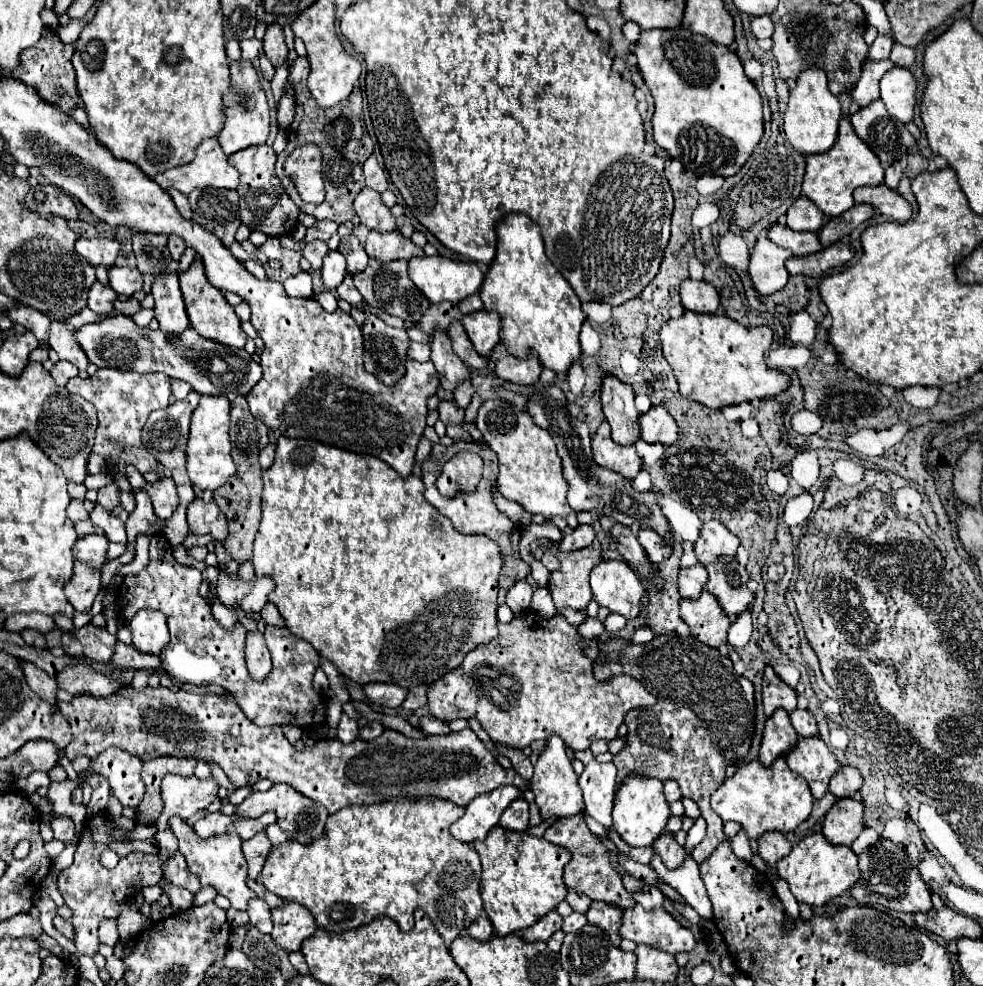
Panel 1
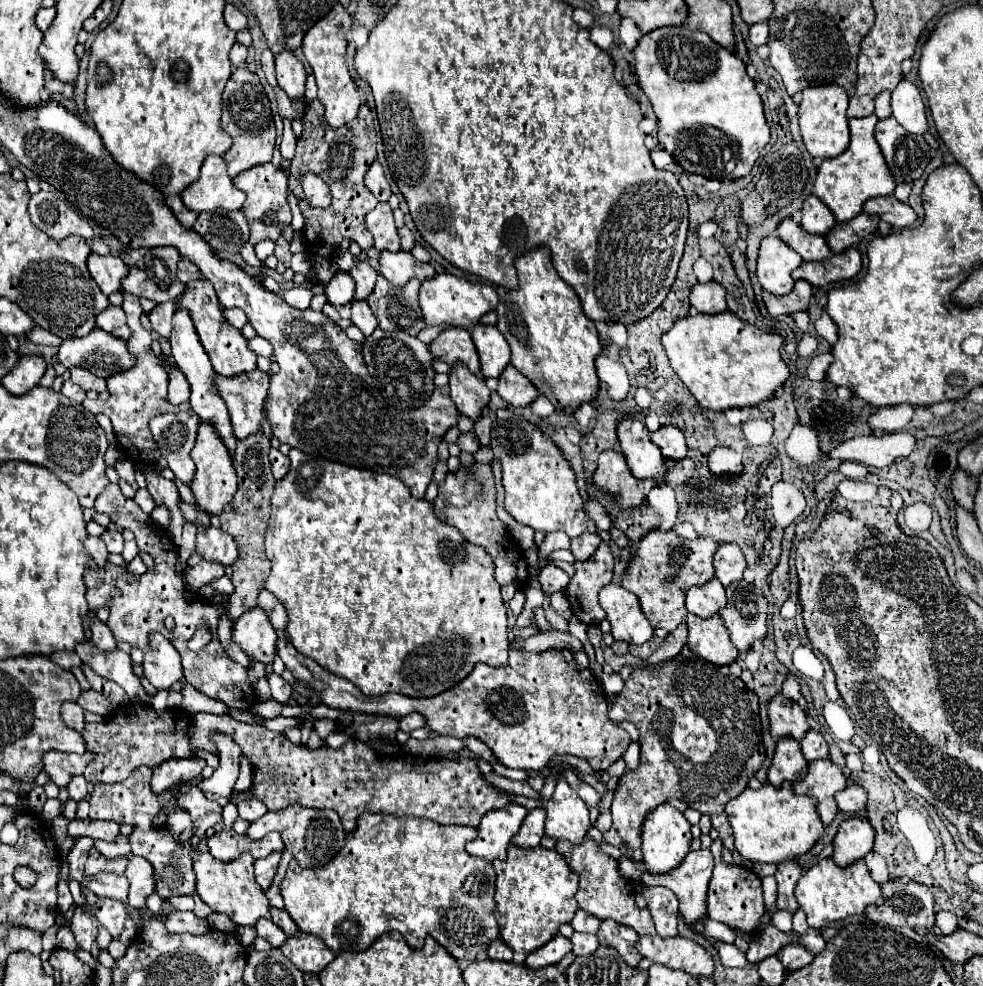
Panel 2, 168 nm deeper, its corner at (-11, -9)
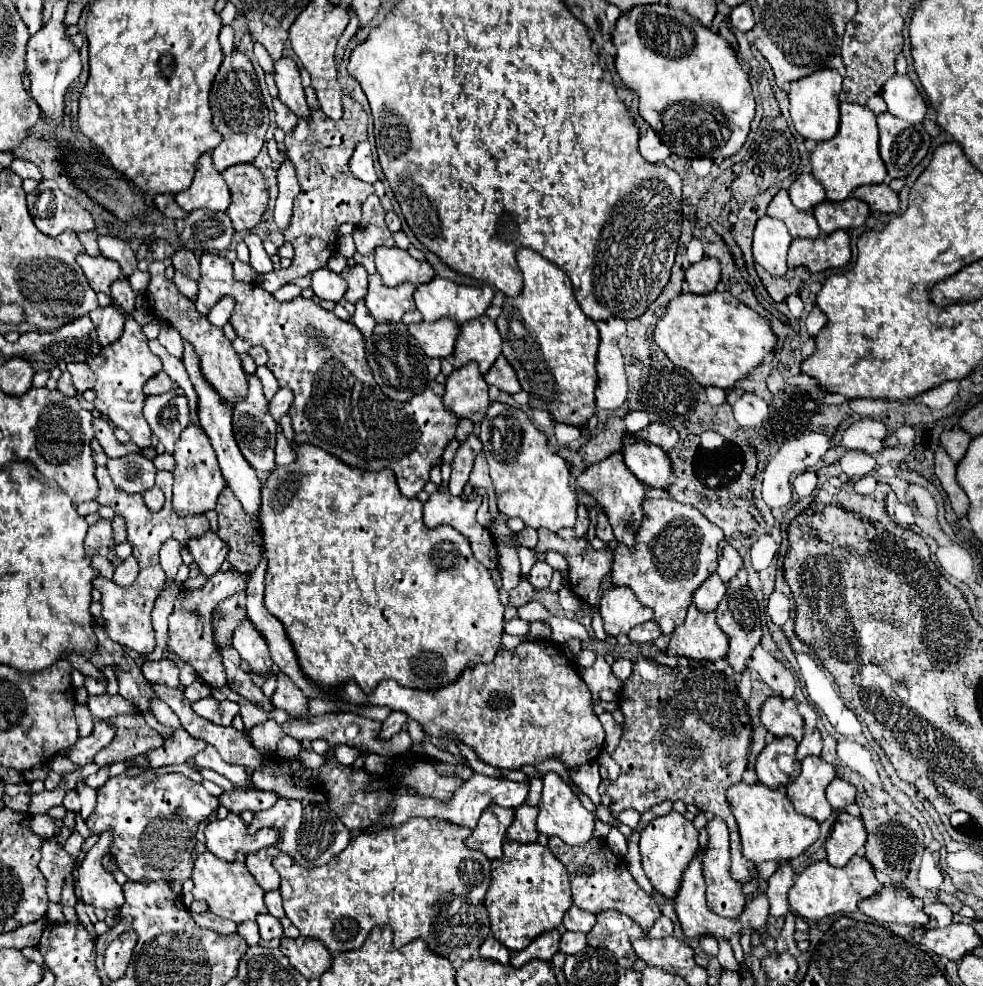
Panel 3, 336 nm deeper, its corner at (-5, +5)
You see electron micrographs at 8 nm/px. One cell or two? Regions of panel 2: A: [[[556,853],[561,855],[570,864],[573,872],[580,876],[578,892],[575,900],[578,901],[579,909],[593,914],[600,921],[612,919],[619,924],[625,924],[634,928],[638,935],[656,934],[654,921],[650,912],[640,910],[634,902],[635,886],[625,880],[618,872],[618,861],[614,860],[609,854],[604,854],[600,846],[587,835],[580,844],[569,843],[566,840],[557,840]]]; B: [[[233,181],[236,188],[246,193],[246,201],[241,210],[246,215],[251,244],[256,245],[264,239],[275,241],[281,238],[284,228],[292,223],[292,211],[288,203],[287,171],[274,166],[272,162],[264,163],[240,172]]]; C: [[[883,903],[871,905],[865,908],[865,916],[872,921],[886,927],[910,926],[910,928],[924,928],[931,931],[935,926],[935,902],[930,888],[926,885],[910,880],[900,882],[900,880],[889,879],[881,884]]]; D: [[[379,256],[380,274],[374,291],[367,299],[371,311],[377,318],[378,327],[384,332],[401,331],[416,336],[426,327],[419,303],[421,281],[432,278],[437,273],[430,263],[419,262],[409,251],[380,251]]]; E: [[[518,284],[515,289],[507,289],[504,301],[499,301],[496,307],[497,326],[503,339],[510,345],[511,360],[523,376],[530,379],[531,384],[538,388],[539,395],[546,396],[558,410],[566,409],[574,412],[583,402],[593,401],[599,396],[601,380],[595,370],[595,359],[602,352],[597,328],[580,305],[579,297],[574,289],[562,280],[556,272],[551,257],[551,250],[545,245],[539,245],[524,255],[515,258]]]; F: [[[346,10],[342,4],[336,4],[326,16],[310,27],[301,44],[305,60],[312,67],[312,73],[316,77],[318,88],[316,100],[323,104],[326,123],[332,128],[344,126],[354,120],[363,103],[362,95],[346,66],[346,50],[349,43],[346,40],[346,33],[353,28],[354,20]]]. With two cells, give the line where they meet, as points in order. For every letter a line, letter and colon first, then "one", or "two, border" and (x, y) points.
A: one
B: one
C: one
D: two, border (380, 273), (395, 286), (402, 286), (411, 278), (417, 278), (420, 281)
E: one
F: one

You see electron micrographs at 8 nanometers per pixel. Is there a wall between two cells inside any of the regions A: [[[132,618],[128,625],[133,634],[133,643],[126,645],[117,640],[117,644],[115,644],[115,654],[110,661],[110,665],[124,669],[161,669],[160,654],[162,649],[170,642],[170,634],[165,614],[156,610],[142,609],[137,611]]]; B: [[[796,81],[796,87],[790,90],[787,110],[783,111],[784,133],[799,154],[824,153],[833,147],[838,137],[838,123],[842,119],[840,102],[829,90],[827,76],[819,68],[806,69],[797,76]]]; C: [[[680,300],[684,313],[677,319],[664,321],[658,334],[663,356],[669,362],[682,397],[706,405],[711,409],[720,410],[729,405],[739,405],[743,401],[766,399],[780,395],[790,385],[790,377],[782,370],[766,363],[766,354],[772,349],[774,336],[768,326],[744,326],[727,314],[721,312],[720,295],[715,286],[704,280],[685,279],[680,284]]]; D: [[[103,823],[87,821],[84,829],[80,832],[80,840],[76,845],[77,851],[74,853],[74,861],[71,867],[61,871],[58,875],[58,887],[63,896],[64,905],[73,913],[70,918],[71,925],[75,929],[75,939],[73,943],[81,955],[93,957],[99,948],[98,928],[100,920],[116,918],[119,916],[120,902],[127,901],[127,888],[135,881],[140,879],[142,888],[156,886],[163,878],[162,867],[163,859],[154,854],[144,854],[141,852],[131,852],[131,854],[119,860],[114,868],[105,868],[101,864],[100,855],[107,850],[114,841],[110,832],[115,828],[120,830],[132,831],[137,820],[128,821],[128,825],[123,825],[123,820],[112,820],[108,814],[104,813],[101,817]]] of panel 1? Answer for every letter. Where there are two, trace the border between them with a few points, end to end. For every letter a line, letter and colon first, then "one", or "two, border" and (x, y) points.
A: two, border (132, 643), (132, 646), (141, 653), (159, 656)
B: one
C: two, border (685, 310), (703, 312), (720, 312)
D: one

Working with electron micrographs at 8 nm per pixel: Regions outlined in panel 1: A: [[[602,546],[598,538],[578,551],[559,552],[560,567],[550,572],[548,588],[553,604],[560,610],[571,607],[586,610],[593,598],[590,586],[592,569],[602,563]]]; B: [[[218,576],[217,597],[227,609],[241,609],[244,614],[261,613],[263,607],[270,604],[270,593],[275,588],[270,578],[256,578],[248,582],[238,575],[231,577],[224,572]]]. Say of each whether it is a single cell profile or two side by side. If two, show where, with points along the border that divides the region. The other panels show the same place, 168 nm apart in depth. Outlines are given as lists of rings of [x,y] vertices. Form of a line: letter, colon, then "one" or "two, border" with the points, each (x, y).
A: one
B: one

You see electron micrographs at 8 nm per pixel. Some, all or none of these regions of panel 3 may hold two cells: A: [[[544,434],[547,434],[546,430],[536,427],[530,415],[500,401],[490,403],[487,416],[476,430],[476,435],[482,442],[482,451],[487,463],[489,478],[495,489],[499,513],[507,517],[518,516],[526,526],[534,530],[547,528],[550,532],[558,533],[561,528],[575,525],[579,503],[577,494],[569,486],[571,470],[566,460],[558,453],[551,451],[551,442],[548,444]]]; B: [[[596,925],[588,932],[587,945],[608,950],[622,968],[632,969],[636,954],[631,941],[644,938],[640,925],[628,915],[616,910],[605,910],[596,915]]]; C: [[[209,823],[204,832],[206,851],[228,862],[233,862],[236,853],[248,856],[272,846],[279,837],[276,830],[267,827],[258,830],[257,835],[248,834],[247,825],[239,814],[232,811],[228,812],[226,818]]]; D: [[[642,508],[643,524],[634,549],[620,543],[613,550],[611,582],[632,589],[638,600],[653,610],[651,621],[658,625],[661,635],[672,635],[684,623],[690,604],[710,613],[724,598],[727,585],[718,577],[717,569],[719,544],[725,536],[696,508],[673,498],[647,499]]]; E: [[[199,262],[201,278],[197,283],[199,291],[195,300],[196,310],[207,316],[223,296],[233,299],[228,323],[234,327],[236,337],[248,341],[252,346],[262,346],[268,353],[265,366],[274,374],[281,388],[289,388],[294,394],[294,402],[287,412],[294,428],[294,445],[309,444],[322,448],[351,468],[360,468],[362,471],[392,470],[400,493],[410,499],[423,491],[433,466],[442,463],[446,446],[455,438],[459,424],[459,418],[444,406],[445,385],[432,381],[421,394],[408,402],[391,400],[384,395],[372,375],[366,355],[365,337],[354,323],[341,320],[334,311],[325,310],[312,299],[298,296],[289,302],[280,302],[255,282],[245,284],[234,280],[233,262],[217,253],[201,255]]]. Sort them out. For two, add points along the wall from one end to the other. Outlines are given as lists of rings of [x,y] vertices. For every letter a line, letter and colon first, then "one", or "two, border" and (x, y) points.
A: one
B: one
C: one
D: two, border (716, 573), (713, 572), (693, 592), (693, 602)
E: one

